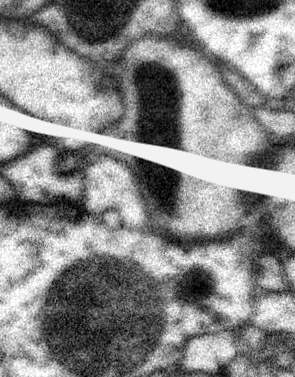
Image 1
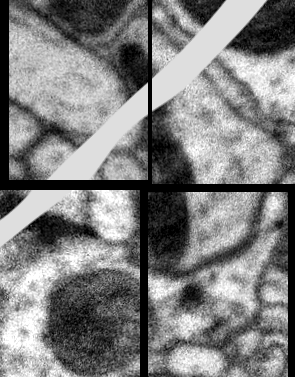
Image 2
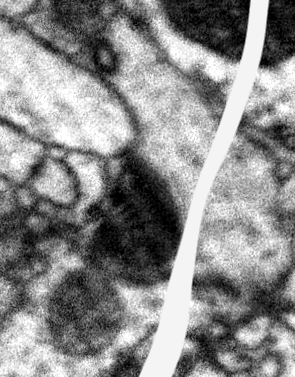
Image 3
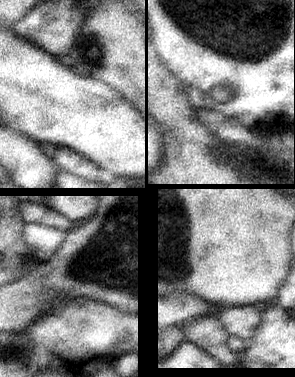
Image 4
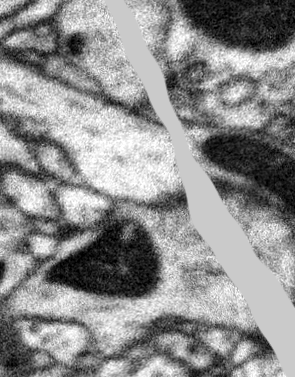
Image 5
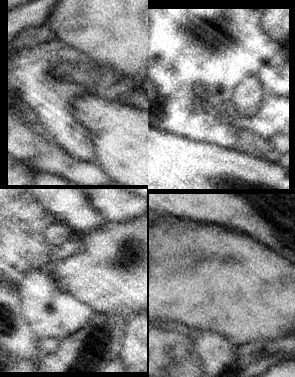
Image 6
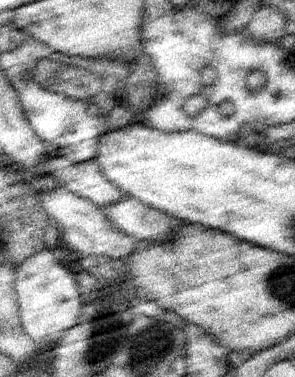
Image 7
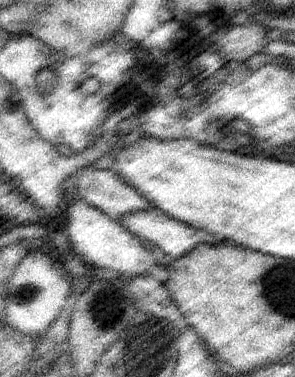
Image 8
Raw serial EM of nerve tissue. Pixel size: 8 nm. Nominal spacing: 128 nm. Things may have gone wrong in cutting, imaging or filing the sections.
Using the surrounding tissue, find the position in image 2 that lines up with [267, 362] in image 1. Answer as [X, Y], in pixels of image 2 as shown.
[268, 370]

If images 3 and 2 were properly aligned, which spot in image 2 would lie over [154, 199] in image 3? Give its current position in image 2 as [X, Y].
[170, 221]

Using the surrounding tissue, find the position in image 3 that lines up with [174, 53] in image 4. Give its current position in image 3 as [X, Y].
[171, 56]

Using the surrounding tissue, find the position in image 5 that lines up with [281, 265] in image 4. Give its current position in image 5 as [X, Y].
[288, 264]

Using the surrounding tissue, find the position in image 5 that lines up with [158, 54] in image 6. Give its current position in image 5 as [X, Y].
[179, 37]

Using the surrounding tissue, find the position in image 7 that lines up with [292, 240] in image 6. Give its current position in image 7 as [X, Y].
[291, 235]

